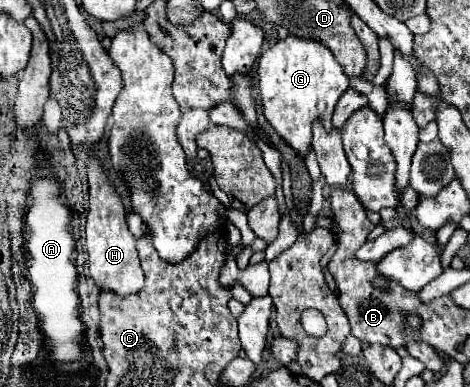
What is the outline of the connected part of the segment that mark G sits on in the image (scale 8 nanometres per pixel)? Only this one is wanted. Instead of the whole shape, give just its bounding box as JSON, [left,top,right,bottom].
[257,35,349,161]

